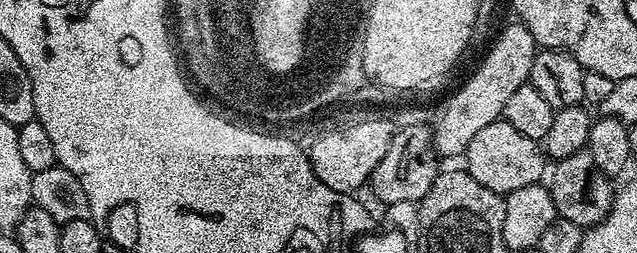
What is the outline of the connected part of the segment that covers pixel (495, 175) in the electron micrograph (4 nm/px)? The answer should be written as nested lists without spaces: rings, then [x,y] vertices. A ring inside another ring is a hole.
[[[504,118],[478,130],[473,141],[469,142],[465,161],[465,169],[473,181],[481,181],[485,189],[493,189],[493,193],[504,197],[517,189],[525,189],[525,185],[543,183],[549,171],[549,159],[544,148],[536,140],[525,137],[525,133],[513,129],[513,125],[509,125],[509,121]]]

